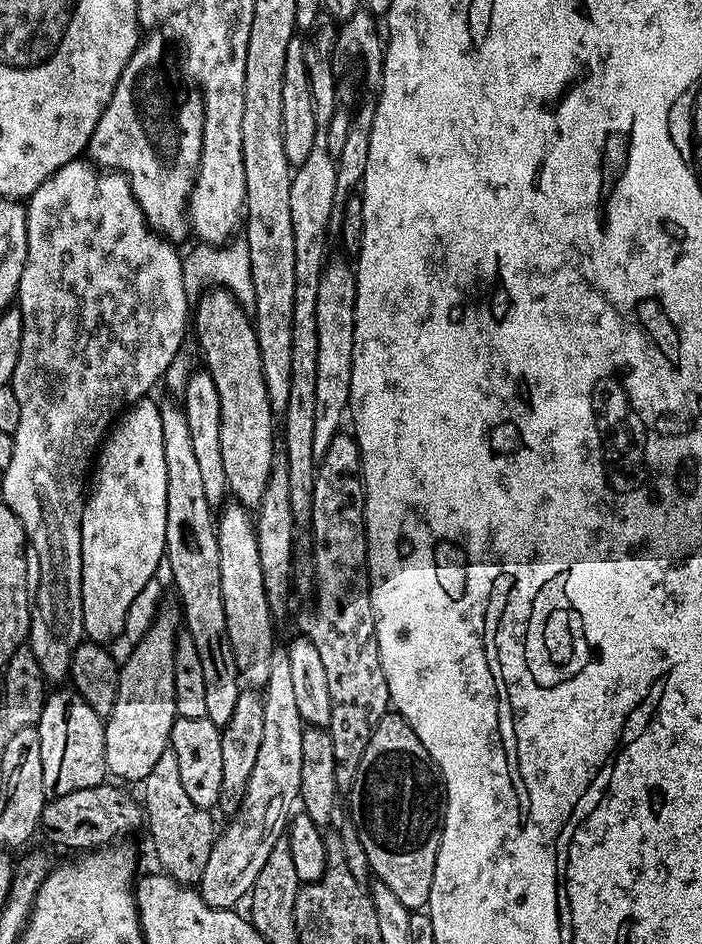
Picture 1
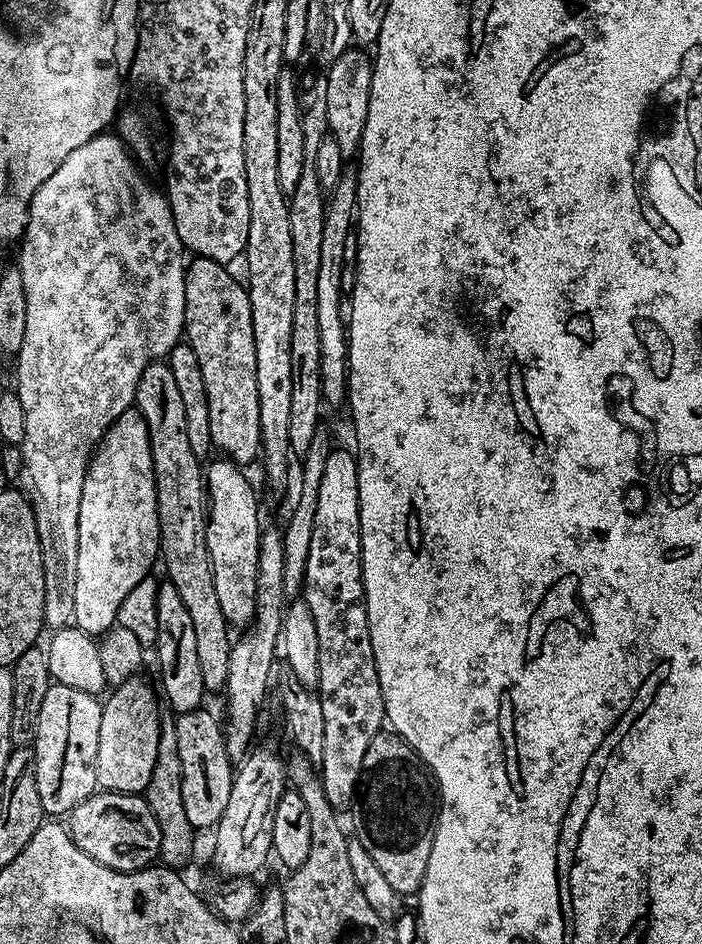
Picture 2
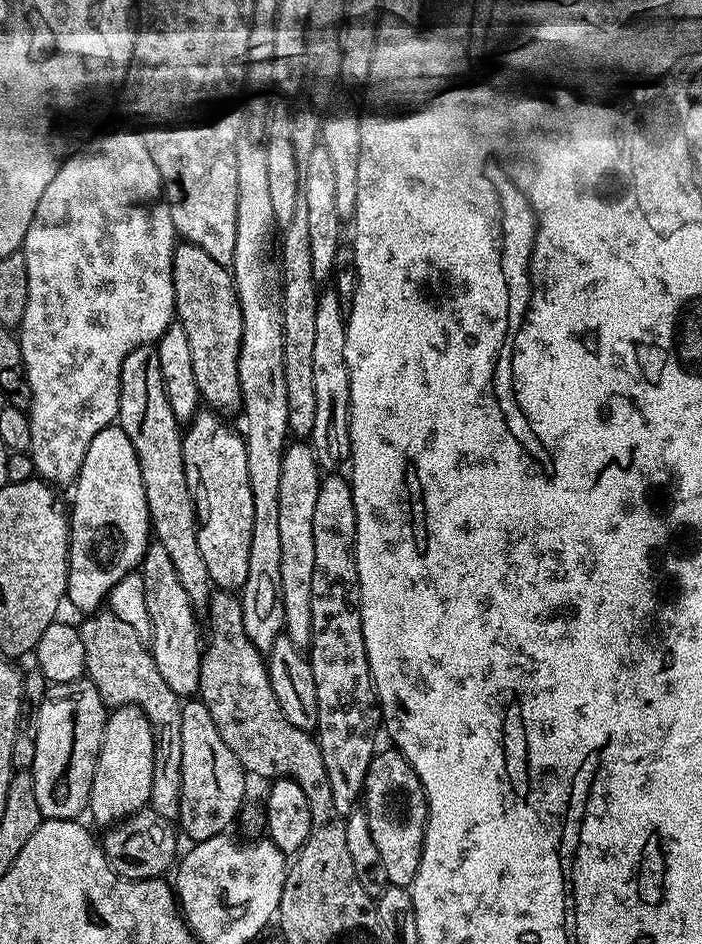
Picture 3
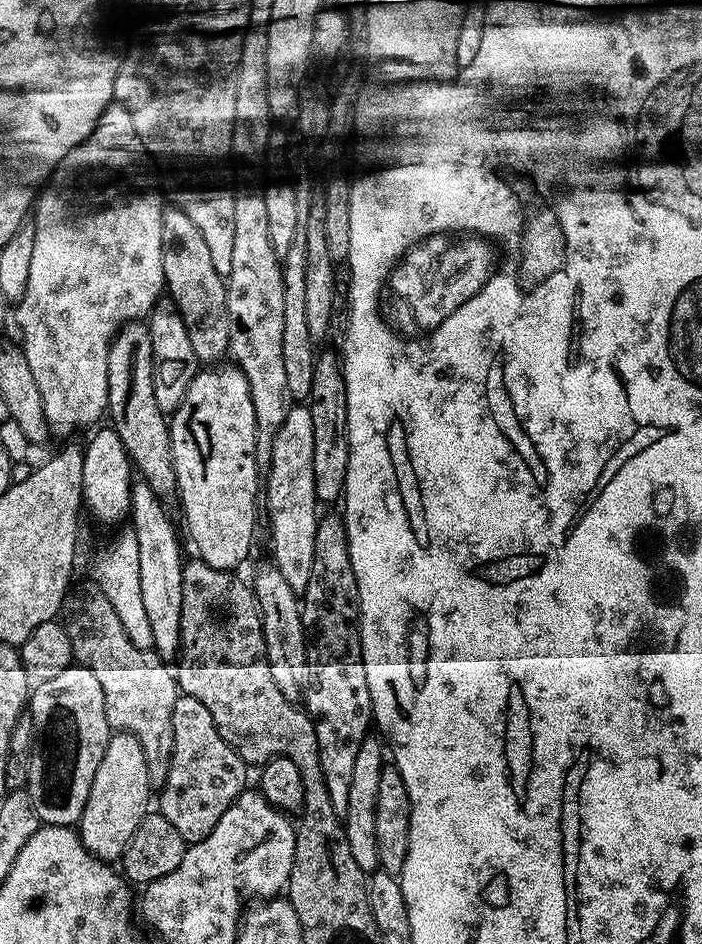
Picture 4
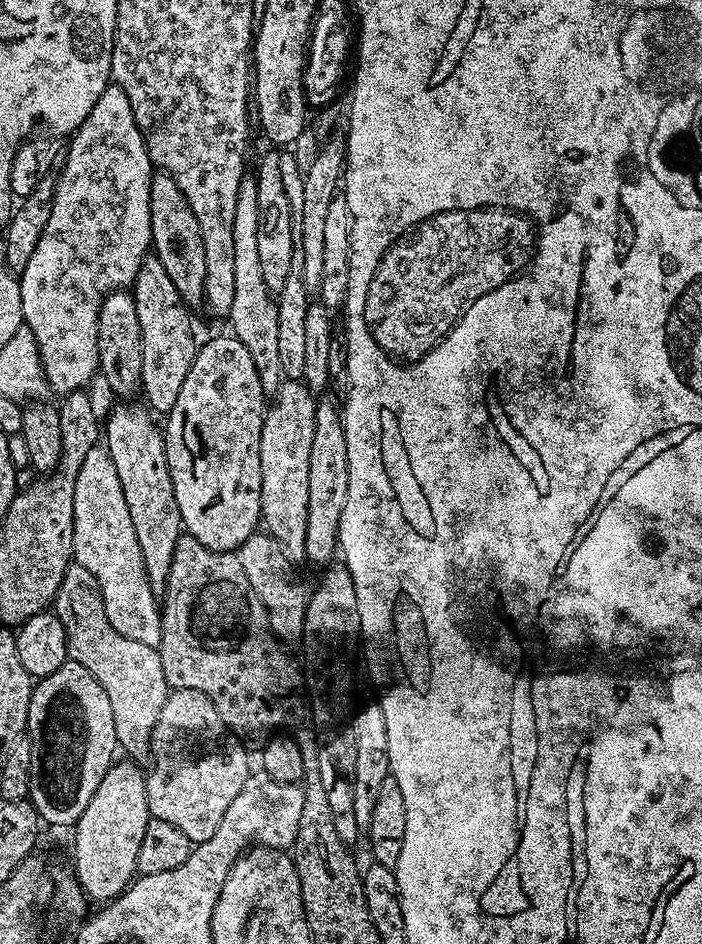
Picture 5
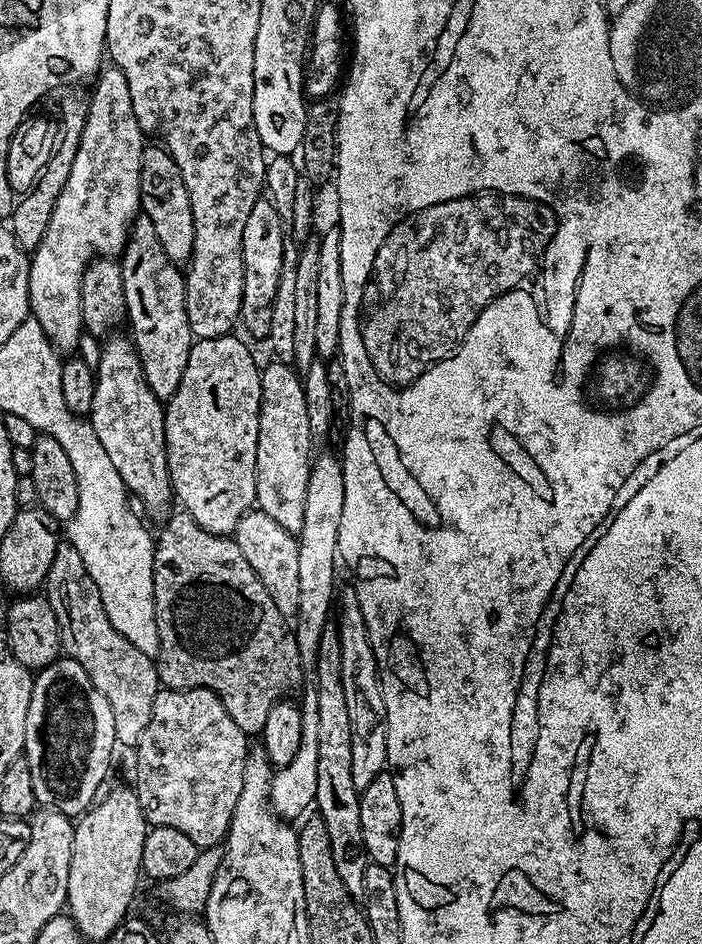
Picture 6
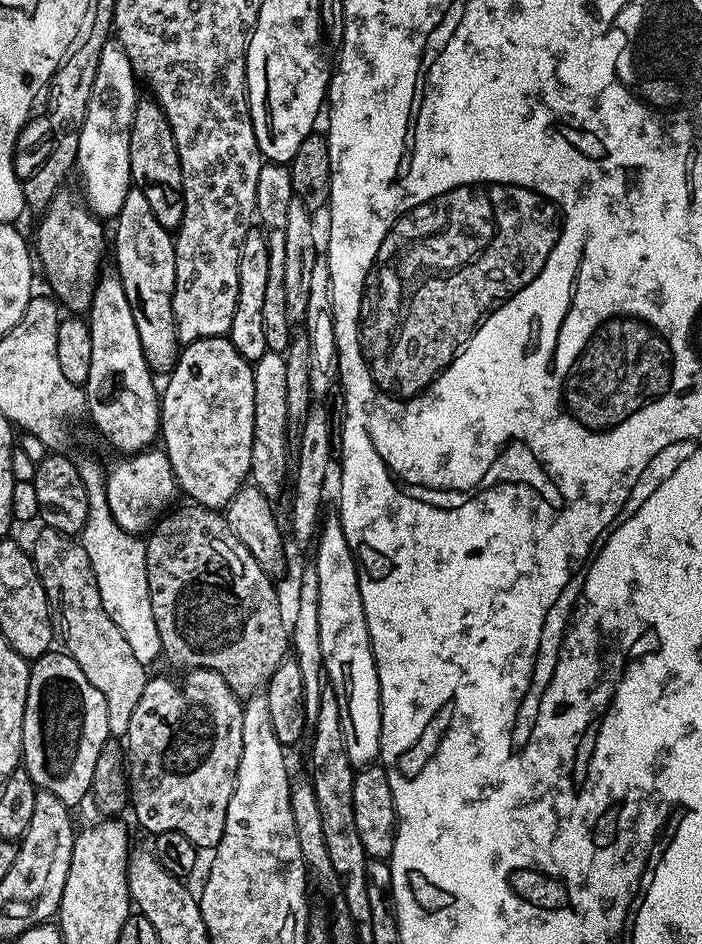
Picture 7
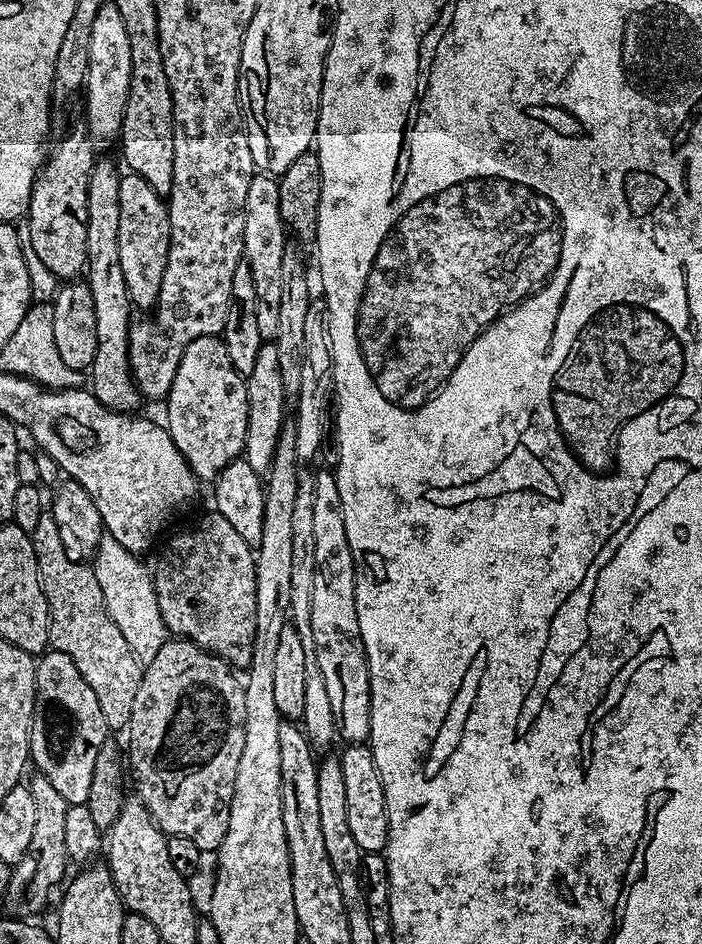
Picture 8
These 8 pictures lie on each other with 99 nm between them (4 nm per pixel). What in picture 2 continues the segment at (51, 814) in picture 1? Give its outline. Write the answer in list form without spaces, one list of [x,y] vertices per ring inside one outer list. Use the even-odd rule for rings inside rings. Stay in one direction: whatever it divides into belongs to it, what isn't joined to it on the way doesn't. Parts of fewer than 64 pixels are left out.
[[[97,791],[67,813],[66,827],[71,840],[84,854],[116,872],[147,868],[159,857],[161,827],[140,794]]]

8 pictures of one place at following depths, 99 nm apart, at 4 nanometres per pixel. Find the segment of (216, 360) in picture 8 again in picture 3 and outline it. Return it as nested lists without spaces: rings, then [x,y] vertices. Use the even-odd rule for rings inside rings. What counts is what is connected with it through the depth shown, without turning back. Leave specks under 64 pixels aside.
[[[211,410],[197,411],[183,433],[184,465],[189,484],[194,486],[198,527],[198,550],[206,561],[213,585],[236,594],[250,571],[250,534],[254,530],[254,494],[250,494],[250,474],[246,470],[243,435],[223,424]]]

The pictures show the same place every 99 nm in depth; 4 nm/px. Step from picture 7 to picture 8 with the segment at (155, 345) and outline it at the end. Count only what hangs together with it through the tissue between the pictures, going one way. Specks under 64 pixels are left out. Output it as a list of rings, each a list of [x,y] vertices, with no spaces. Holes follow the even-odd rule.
[[[128,172],[120,177],[118,207],[118,259],[122,261],[128,297],[137,309],[155,309],[170,250],[170,222],[165,197],[157,194],[146,183],[146,178]]]

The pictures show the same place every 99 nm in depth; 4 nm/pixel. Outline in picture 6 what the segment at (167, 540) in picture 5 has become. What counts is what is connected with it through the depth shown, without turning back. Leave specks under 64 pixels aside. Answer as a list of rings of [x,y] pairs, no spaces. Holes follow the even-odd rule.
[[[113,334],[103,341],[100,361],[95,361],[96,385],[90,423],[94,434],[98,434],[98,439],[102,441],[111,464],[118,469],[118,474],[122,474],[122,482],[129,493],[140,499],[139,507],[142,512],[144,507],[145,512],[143,515],[149,521],[164,522],[174,512],[164,429],[165,405],[146,382],[135,344],[127,335],[120,335]]]

